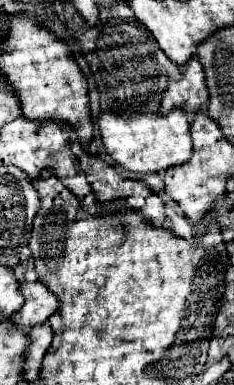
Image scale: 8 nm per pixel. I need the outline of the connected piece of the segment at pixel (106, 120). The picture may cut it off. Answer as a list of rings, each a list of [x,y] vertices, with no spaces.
[[[100,110],[98,128],[104,148],[114,158],[114,162],[136,174],[148,174],[148,172],[160,172],[170,166],[182,164],[190,158],[192,140],[188,130],[190,126],[188,118],[190,114],[186,110],[170,110],[168,114],[158,110],[158,112],[144,112],[132,116]]]

